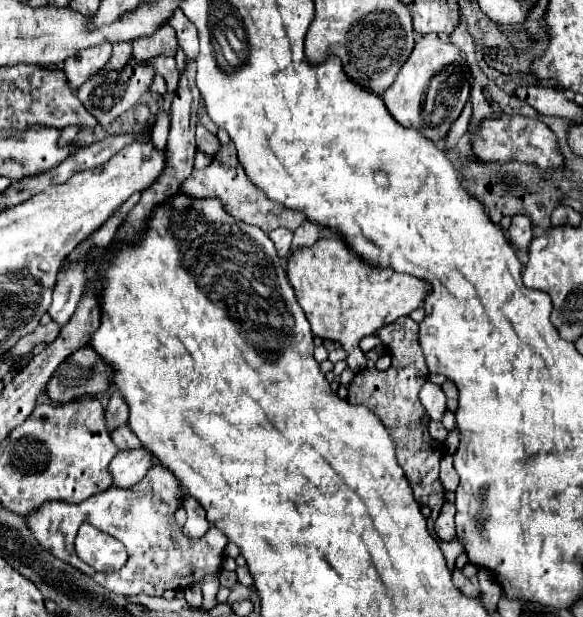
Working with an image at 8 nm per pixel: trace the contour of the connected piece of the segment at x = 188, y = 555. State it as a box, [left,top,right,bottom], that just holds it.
[23,465,227,595]

